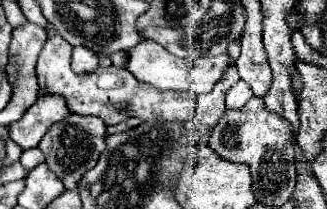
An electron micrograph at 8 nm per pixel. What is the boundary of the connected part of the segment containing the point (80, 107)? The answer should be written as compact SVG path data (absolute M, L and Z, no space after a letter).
M47 25L49 41L37 59L39 69L39 93L63 95L73 113L95 115L105 125L117 125L125 117L137 117L141 121L185 121L193 115L195 95L189 91L159 91L147 83L137 81L127 69L97 69L91 75L75 75L69 67L69 43L61 41L53 27Z

